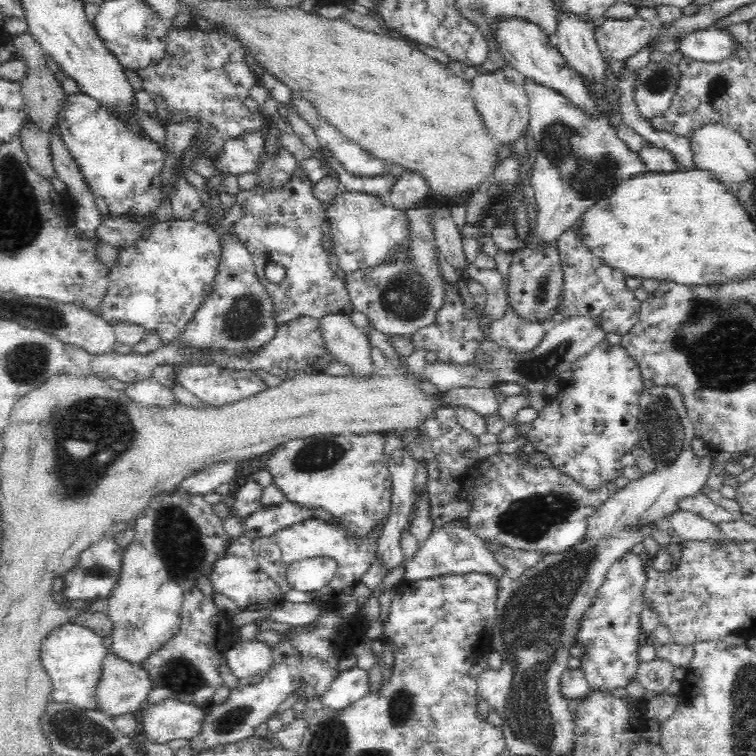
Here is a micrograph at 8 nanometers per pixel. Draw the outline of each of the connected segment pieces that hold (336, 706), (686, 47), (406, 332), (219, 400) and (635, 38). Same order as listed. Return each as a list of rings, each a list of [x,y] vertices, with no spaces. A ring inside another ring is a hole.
[[[358,667],[350,668],[328,686],[321,702],[326,710],[341,711],[358,702],[368,694],[370,687],[368,672]]]
[[[716,27],[684,35],[676,45],[682,58],[706,63],[730,58],[738,47],[723,29]]]
[[[427,204],[414,206],[406,211],[412,248],[396,254],[390,262],[362,272],[347,272],[344,276],[345,289],[356,311],[365,314],[376,330],[386,336],[408,338],[410,334],[426,328],[434,322],[436,311],[444,302],[444,279],[438,265],[438,250],[433,242],[429,227]],[[412,263],[412,266],[409,264]]]
[[[181,365],[175,370],[175,383],[177,382],[186,388],[190,394],[194,394],[200,402],[212,406],[220,406],[224,403],[234,402],[236,399],[248,398],[267,387],[266,381],[260,375],[256,375],[256,371],[248,369],[229,370],[218,365]]]
[[[640,16],[630,20],[606,19],[602,25],[595,28],[595,39],[604,61],[610,58],[618,61],[626,61],[635,56],[640,50],[646,48],[653,35],[655,24],[642,19]]]

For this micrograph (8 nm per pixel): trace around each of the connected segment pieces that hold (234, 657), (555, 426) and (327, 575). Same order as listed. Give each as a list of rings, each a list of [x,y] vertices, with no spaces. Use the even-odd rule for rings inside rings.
[[[259,640],[242,641],[225,652],[230,672],[243,681],[258,674],[266,676],[272,666],[271,647]]]
[[[606,341],[600,342],[592,352],[573,362],[569,369],[572,370],[569,388],[557,393],[557,405],[546,406],[538,412],[537,418],[532,421],[524,435],[534,450],[547,456],[556,469],[570,475],[584,490],[594,492],[600,486],[614,482],[618,476],[622,476],[620,458],[631,452],[639,442],[639,400],[645,390],[642,383],[644,378],[638,363],[630,357],[624,346],[612,346]]]
[[[315,557],[294,562],[288,566],[286,580],[292,591],[318,591],[327,588],[328,582],[335,577],[337,562],[329,557]]]

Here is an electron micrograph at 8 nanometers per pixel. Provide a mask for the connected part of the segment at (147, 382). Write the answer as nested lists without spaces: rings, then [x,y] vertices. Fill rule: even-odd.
[[[148,377],[142,380],[127,382],[123,393],[140,405],[160,405],[169,403],[174,397],[171,387],[165,387],[160,382]]]

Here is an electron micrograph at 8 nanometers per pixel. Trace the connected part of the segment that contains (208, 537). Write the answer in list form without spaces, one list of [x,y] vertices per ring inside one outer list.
[[[181,486],[174,488],[174,490],[170,490],[170,492],[162,492],[162,494],[158,494],[152,498],[150,504],[148,504],[148,508],[144,510],[140,517],[135,519],[135,524],[135,540],[132,542],[131,546],[125,548],[121,578],[116,582],[114,586],[115,590],[112,590],[110,597],[108,598],[109,606],[105,612],[113,622],[113,629],[111,632],[112,648],[109,649],[110,652],[116,658],[128,662],[130,665],[141,667],[146,658],[150,657],[156,650],[160,650],[166,642],[170,642],[170,640],[178,634],[178,630],[180,630],[180,625],[182,624],[180,614],[183,608],[184,596],[196,588],[196,580],[208,577],[213,572],[213,567],[216,565],[216,562],[222,561],[226,557],[232,539],[226,534],[226,531],[224,531],[224,519],[218,517],[216,513],[214,513],[214,506],[203,496],[192,495],[189,492],[186,492]]]

